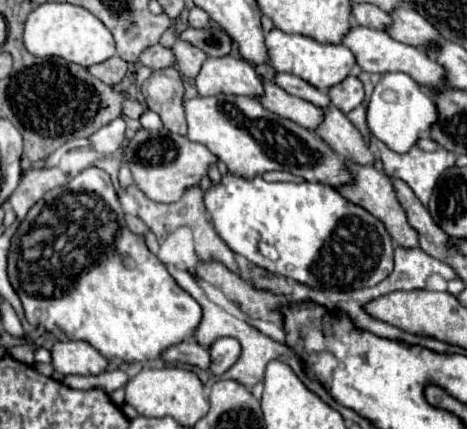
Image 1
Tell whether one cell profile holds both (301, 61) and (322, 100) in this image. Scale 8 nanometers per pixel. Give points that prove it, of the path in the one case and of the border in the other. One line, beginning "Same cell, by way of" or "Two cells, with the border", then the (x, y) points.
Two cells, with the border (273, 72), (296, 75), (303, 79), (303, 81), (307, 81), (309, 85), (313, 85), (315, 89), (327, 93)

